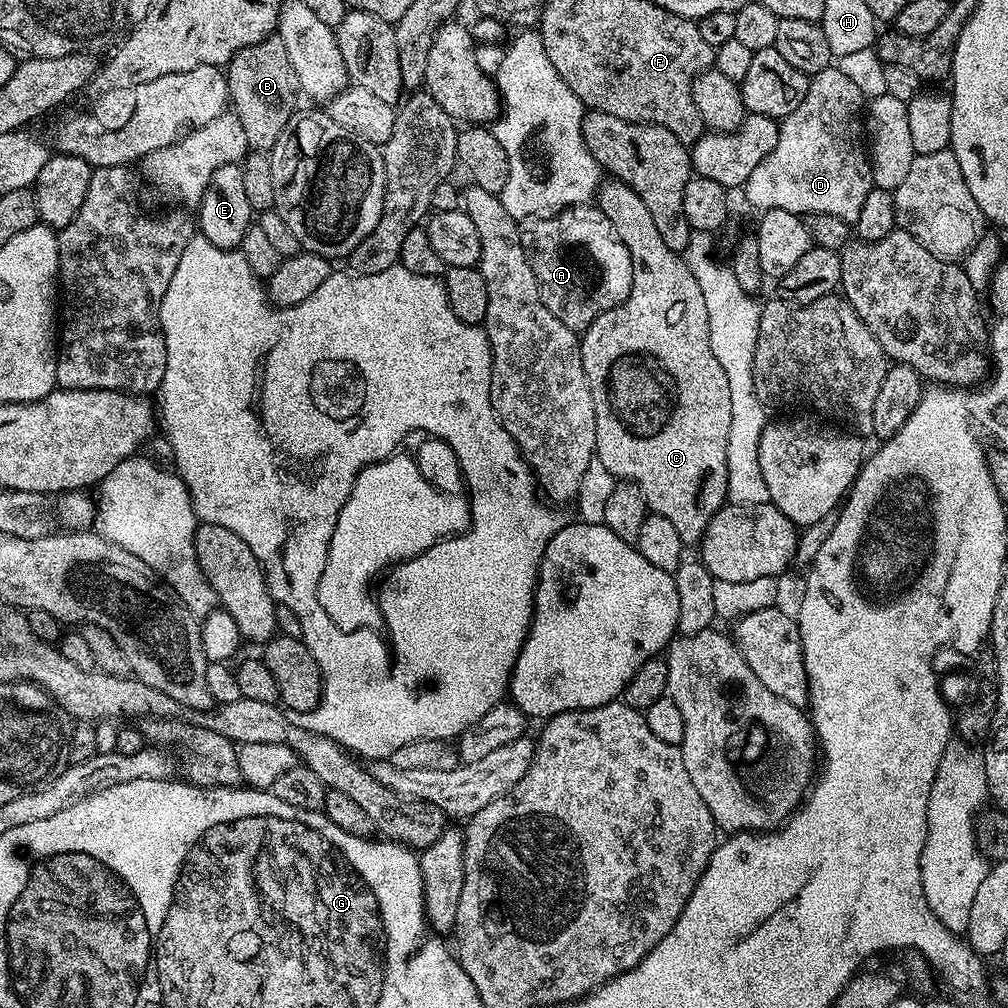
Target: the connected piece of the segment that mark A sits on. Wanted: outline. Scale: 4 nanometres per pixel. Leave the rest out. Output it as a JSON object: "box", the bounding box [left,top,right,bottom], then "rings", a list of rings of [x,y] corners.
{"box":[520,206,632,330],"rings":[[[573,206],[563,212],[529,219],[521,227],[520,241],[528,256],[538,282],[538,290],[546,310],[558,318],[566,327],[573,330],[587,328],[598,314],[617,308],[630,294],[632,285],[632,256],[628,247],[612,231],[612,223],[596,206]]]}

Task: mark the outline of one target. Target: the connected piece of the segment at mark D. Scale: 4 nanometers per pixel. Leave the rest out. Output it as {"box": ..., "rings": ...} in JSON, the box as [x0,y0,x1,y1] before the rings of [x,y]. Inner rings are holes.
{"box":[742,66,873,222],"rings":[[[835,66],[823,68],[808,81],[806,98],[798,102],[798,110],[779,121],[780,133],[774,150],[758,162],[754,174],[742,185],[742,193],[760,212],[770,210],[790,210],[797,214],[817,212],[834,214],[838,218],[855,222],[866,194],[873,187],[869,153],[866,151],[866,136],[862,131],[862,113],[866,108],[866,99]]]}

